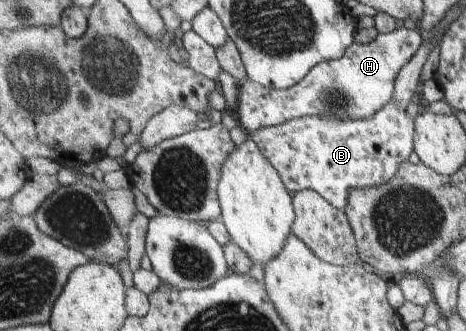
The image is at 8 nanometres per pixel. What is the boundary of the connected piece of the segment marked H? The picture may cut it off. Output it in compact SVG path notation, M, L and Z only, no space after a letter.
M402 27L392 33L380 33L368 44L354 42L342 59L319 63L300 83L288 89L273 90L246 79L240 83L235 116L249 135L262 127L281 126L301 117L370 119L390 103L398 74L417 54L422 43L419 28Z

